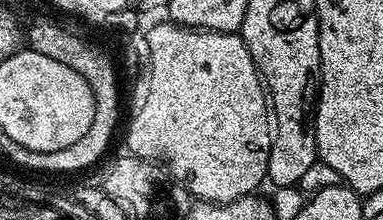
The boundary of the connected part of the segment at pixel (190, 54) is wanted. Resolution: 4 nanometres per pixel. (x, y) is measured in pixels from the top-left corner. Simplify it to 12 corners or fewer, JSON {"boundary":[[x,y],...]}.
{"boundary":[[162,26],[127,153],[255,195],[274,141],[239,33]]}

